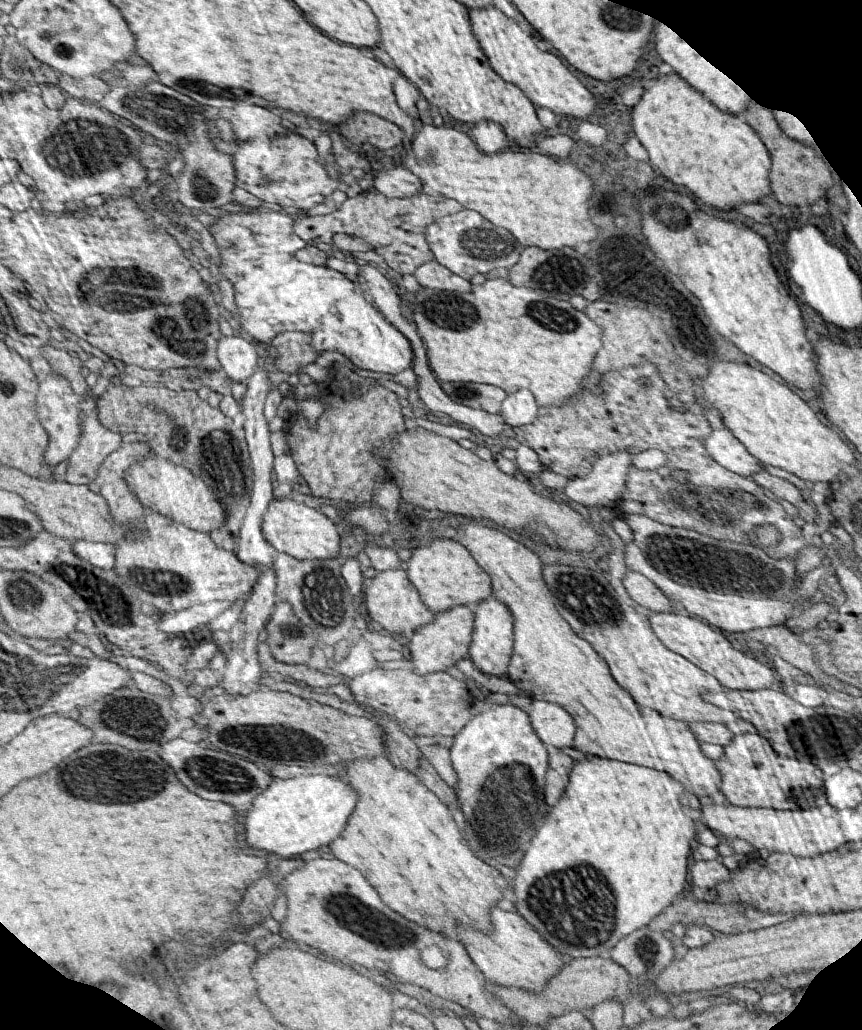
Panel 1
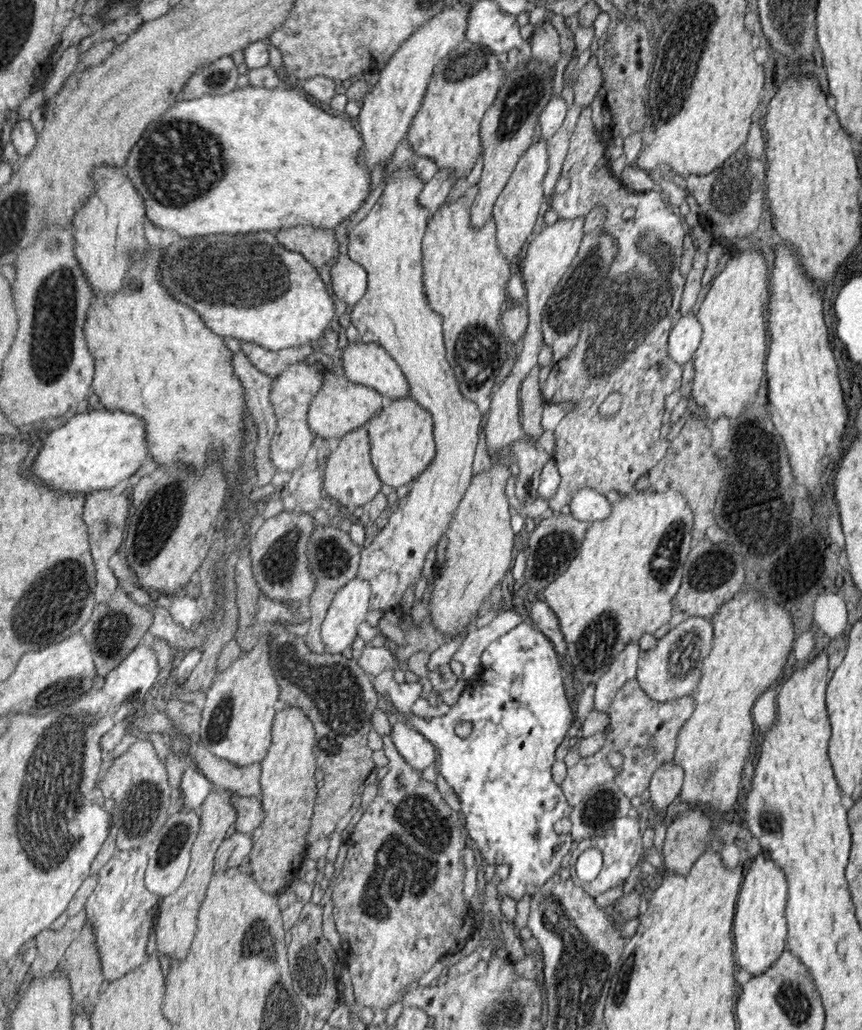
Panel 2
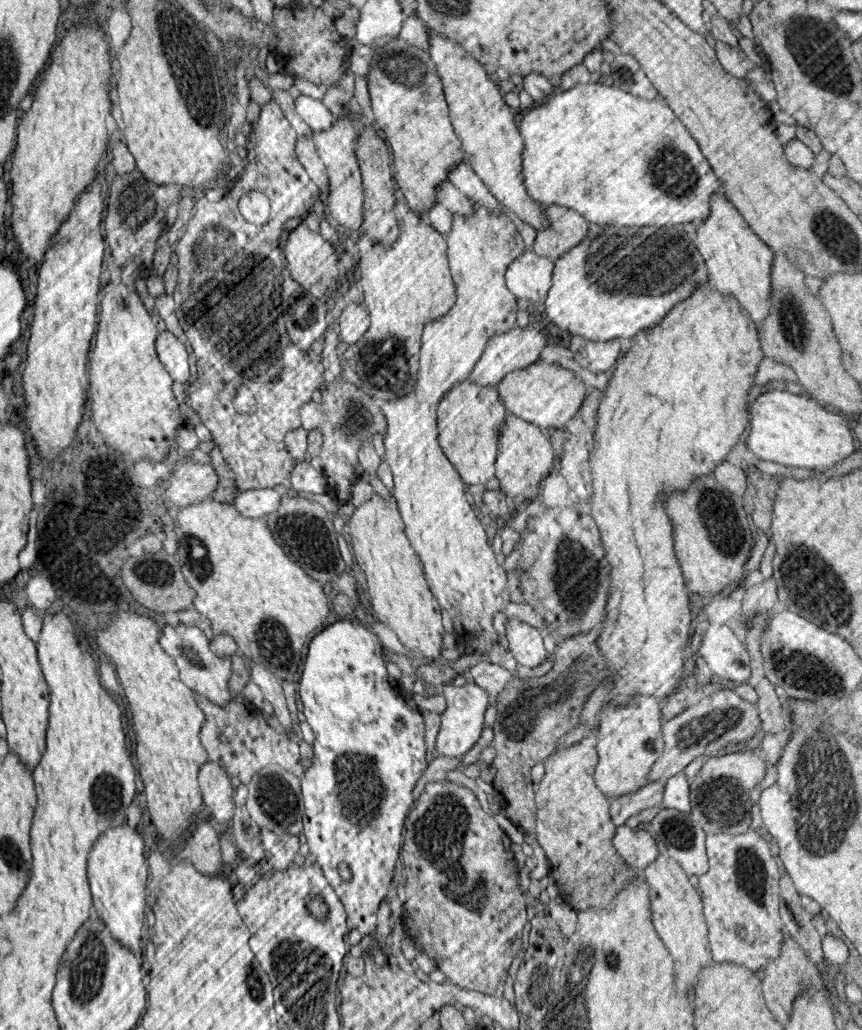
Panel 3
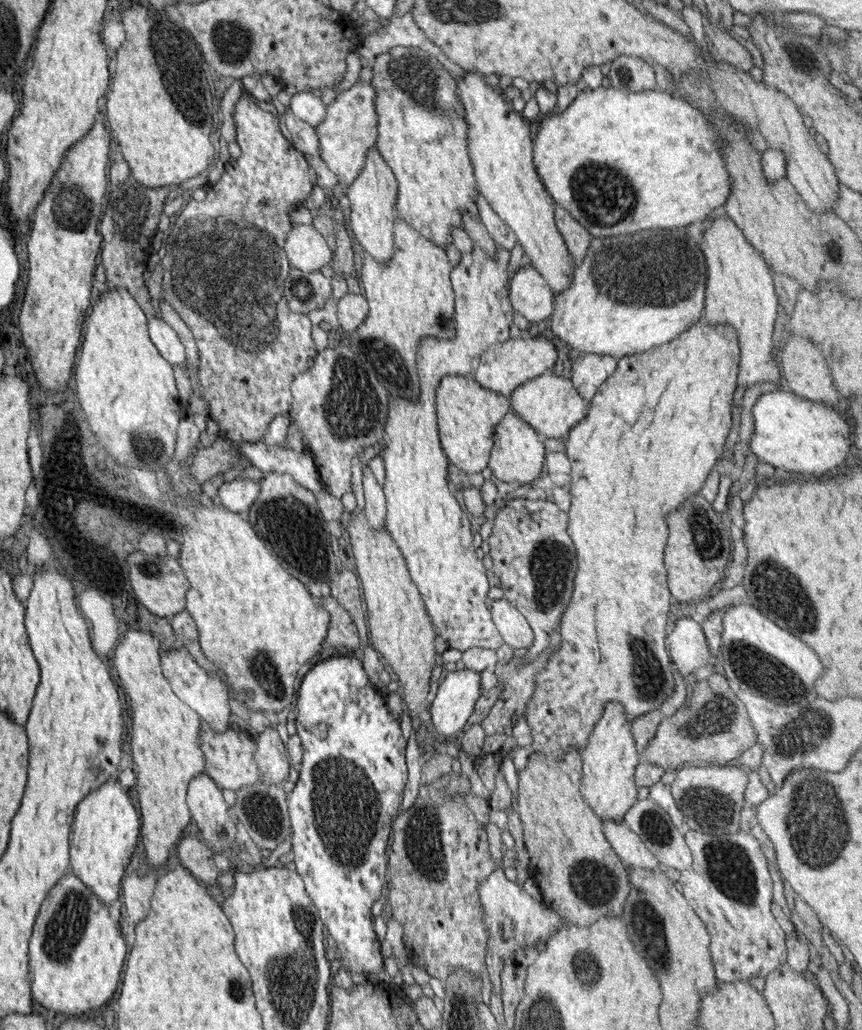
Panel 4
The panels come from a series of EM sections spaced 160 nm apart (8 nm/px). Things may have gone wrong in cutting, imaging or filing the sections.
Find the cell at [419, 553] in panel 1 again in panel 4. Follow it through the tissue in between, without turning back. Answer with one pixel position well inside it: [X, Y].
[466, 413]

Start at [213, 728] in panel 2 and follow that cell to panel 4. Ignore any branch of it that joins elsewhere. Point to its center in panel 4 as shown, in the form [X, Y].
[609, 761]

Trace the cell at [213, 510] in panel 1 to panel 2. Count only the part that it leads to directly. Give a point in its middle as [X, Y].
[286, 769]

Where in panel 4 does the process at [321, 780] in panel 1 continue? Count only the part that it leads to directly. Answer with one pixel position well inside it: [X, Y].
[809, 437]

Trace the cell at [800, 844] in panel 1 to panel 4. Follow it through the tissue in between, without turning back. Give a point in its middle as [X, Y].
[501, 147]

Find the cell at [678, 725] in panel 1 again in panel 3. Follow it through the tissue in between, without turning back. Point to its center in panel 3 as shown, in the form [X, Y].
[460, 570]

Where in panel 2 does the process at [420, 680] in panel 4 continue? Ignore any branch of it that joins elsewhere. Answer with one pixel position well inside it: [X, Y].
[473, 556]

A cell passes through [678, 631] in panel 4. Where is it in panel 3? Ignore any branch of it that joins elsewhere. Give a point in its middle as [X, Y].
[721, 649]

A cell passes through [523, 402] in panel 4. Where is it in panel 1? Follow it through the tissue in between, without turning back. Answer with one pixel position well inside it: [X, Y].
[434, 647]

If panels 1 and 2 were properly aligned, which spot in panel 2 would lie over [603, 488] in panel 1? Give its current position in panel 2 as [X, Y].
[567, 404]

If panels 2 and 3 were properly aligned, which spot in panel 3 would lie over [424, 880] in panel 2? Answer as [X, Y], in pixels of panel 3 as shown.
[444, 884]

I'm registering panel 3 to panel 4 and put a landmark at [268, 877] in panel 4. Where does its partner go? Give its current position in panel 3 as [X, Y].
[280, 873]

